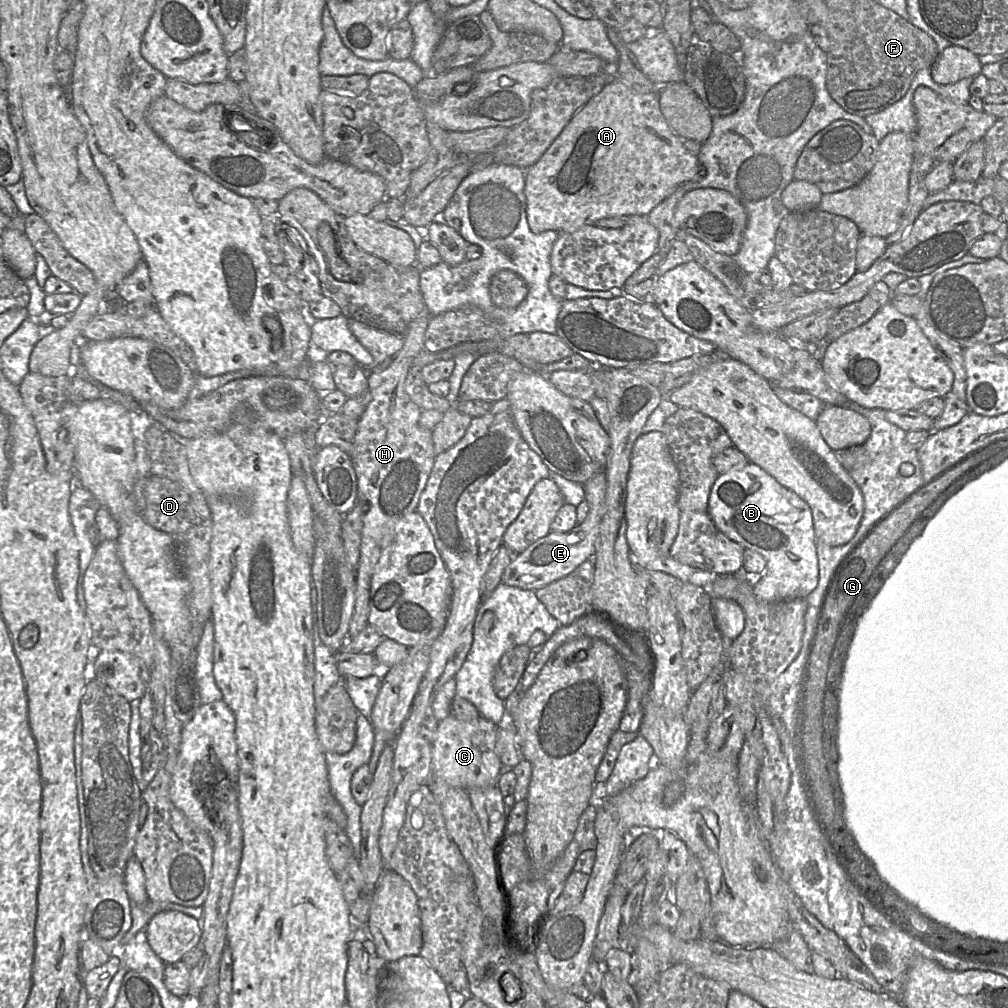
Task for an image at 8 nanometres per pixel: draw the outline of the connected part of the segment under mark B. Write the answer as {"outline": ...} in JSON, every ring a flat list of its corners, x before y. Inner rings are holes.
{"outline":[[749,462,740,469,721,474,715,480,708,500,707,513,714,525,730,540,761,554,766,560,766,570,762,576,751,576,754,582,754,594,762,601,774,603,780,601,804,599,817,586,818,561,816,555,816,537,809,505,797,494,782,486,774,477,758,465]]}

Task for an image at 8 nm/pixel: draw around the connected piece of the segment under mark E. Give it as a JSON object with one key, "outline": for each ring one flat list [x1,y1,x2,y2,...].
{"outline":[[603,470,593,475,583,484,589,514,584,523,577,525,569,532,550,533,537,540,520,554,513,556,506,567,501,583,509,586,538,590,576,571,585,560,595,555,595,540,599,533,600,523,606,509,606,476]]}

